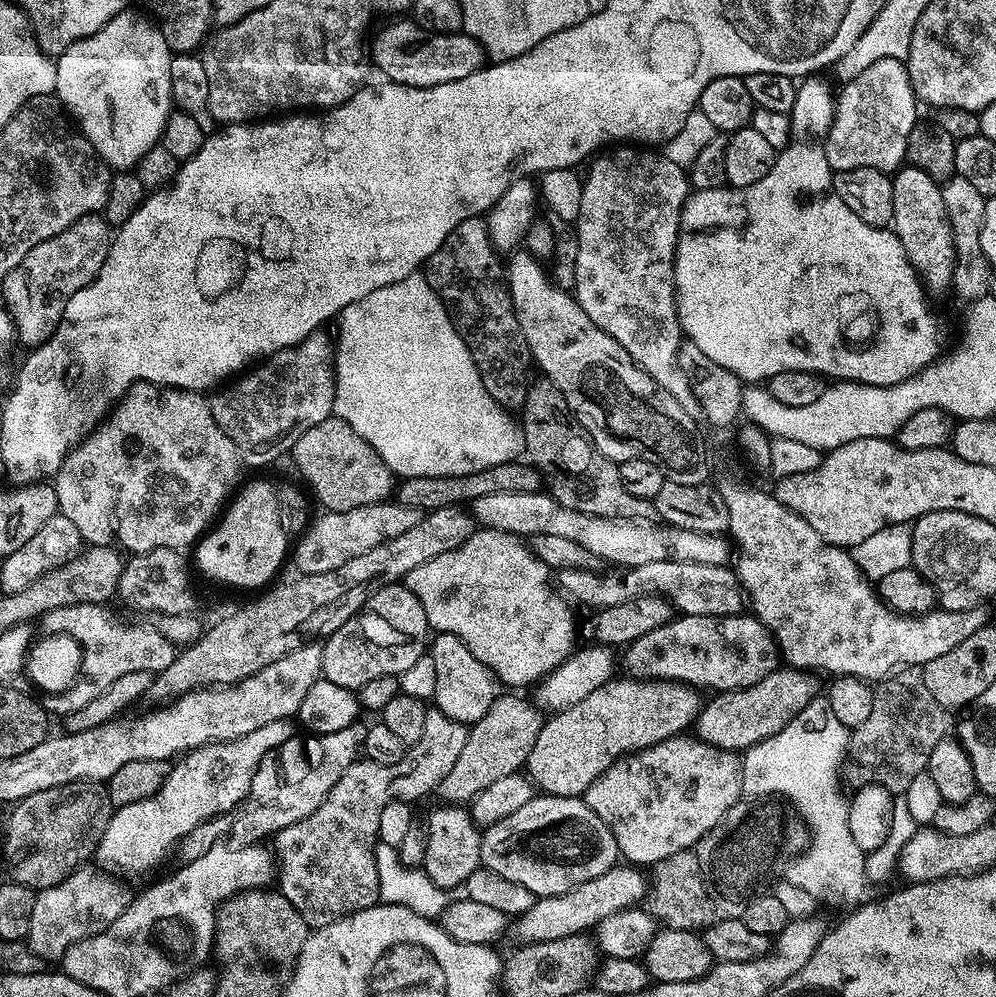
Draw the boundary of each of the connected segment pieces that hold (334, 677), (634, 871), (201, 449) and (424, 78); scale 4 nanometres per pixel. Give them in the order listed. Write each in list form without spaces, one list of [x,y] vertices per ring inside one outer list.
[[[403,583],[388,584],[323,641],[322,676],[334,686],[358,690],[374,678],[399,676],[426,654],[429,644],[430,629],[422,602]]]
[[[627,862],[617,863],[615,868],[606,870],[606,874],[598,874],[598,878],[590,878],[590,882],[582,882],[582,886],[574,886],[561,896],[542,896],[537,898],[530,910],[518,916],[520,932],[528,942],[550,942],[554,938],[578,936],[595,929],[610,914],[618,914],[627,908],[635,908],[649,895],[650,884],[644,881],[639,867]]]
[[[136,384],[99,429],[68,453],[56,471],[58,512],[78,526],[81,541],[88,546],[115,546],[128,554],[153,552],[156,548],[184,550],[187,544],[195,545],[221,515],[226,501],[241,483],[240,468],[241,450],[214,422],[207,395],[187,392],[185,388]]]
[[[396,18],[372,40],[370,60],[391,83],[411,88],[442,86],[442,82],[458,82],[486,64],[486,54],[472,36],[460,32],[428,32],[408,18]]]

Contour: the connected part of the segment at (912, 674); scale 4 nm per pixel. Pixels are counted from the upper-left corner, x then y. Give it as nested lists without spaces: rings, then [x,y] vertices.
[[[909,666],[901,668],[892,673],[891,676],[879,681],[874,688],[874,710],[870,710],[870,718],[866,718],[866,722],[862,722],[862,726],[851,729],[848,738],[848,755],[844,761],[842,776],[845,781],[848,780],[853,784],[853,789],[859,789],[867,786],[867,784],[876,784],[884,787],[891,794],[903,794],[910,786],[910,782],[914,782],[914,778],[918,778],[918,774],[922,774],[928,767],[928,759],[930,758],[930,750],[934,750],[934,746],[938,746],[938,742],[942,742],[950,732],[950,724],[948,728],[949,713],[938,702],[934,702],[934,694],[930,694],[930,689],[926,686],[926,678],[924,677],[923,667]]]

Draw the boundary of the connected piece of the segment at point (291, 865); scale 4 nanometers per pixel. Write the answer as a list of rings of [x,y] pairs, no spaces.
[[[429,707],[422,738],[405,751],[401,760],[379,764],[367,758],[357,759],[314,813],[276,833],[279,893],[298,910],[309,929],[366,910],[381,899],[374,846],[382,810],[397,794],[413,798],[435,790],[458,762],[468,729],[469,725],[450,718],[441,708]]]

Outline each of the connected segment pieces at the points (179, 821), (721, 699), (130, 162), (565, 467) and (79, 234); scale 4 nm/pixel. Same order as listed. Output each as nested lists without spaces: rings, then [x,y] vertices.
[[[282,720],[270,722],[270,726],[254,730],[254,734],[221,744],[203,744],[201,748],[181,755],[169,767],[166,782],[153,796],[113,811],[106,825],[106,834],[102,834],[94,853],[99,871],[125,881],[150,875],[167,858],[168,851],[191,835],[200,824],[231,812],[243,802],[262,758],[272,748],[279,748],[287,742],[288,726]]]
[[[780,666],[775,672],[766,674],[762,682],[754,682],[754,686],[713,695],[712,701],[709,704],[707,701],[695,718],[695,735],[715,748],[743,753],[758,742],[778,734],[782,726],[786,726],[799,712],[806,710],[811,700],[821,695],[822,684],[820,688],[816,680],[819,679],[815,675]]]
[[[125,10],[110,18],[98,34],[90,34],[90,38],[74,42],[74,46],[54,60],[56,99],[112,170],[135,169],[142,154],[159,145],[166,118],[174,110],[170,84],[170,62],[174,53],[166,38],[162,38],[159,27],[147,15],[132,11]]]
[[[547,382],[533,383],[522,415],[524,452],[527,459],[540,471],[542,484],[548,495],[559,504],[582,514],[610,520],[652,522],[657,519],[655,503],[634,498],[634,494],[629,494],[626,486],[622,486],[619,464],[596,449],[592,439],[569,410],[566,398],[555,386]]]
[[[95,214],[78,218],[60,234],[56,234],[44,242],[39,242],[38,246],[34,246],[26,254],[26,258],[22,260],[21,264],[6,275],[6,280],[2,285],[5,300],[3,303],[11,313],[18,329],[18,340],[28,344],[27,346],[35,346],[51,336],[57,324],[64,319],[66,301],[74,294],[78,294],[78,290],[85,288],[96,277],[98,270],[102,270],[102,266],[106,262],[106,254],[112,245],[113,235],[113,229],[103,215]]]

